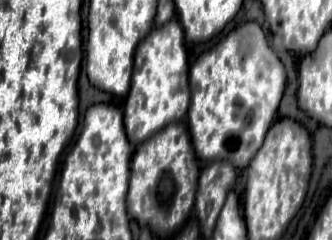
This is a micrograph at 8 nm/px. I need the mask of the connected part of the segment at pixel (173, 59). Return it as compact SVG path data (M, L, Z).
M174 18L162 28L154 28L136 48L132 86L124 100L124 126L130 144L140 146L168 124L182 122L188 114L188 104L188 52L184 46L184 30Z

